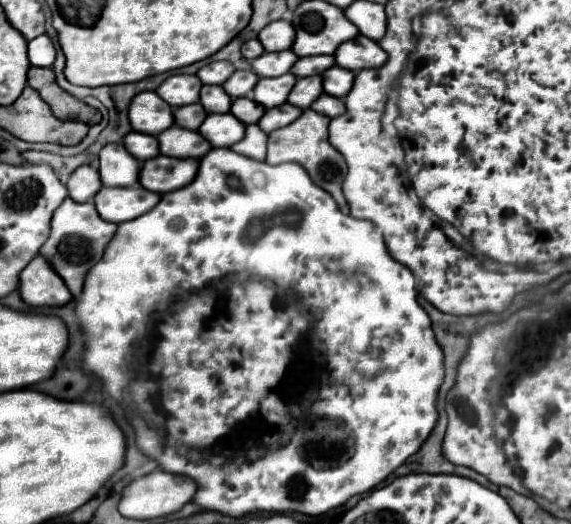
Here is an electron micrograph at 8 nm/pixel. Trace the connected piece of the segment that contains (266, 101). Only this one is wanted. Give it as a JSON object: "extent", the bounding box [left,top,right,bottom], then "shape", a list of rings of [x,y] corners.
{"extent":[252,72,296,108],"shape":[[[292,72],[284,74],[284,76],[278,76],[278,78],[262,78],[254,92],[252,92],[252,98],[256,102],[260,102],[264,108],[276,108],[276,106],[282,106],[292,90],[292,86],[296,84],[296,76]]]}

